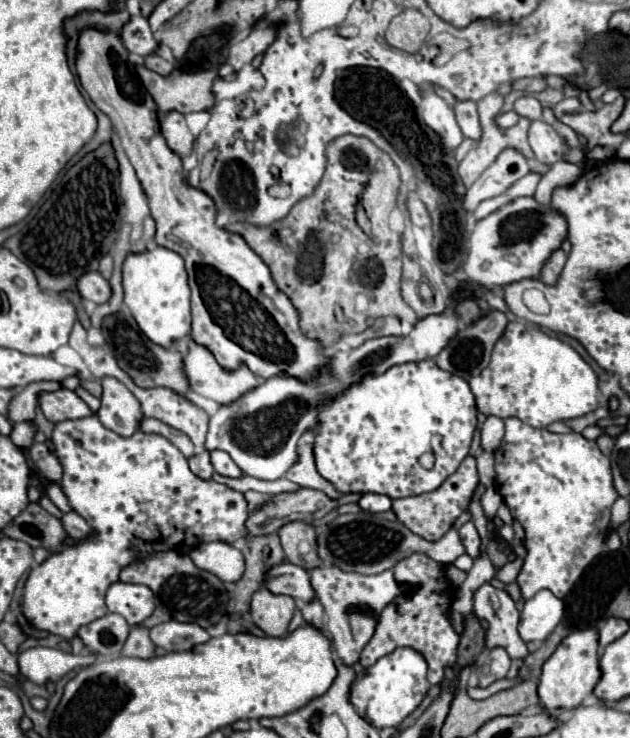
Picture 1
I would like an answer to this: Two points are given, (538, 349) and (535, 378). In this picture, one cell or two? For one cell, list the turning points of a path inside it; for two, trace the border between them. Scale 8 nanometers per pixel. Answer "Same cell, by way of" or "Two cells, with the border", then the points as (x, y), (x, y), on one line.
Same cell, by way of (537, 376)

